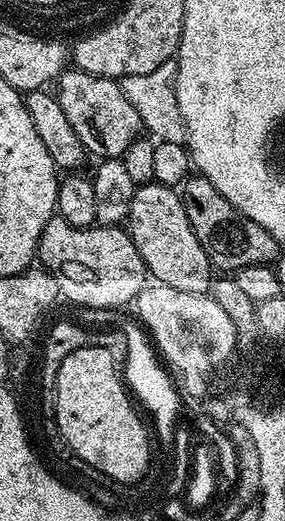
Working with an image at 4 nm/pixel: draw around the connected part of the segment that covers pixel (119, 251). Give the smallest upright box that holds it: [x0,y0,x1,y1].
[39,214,146,308]

